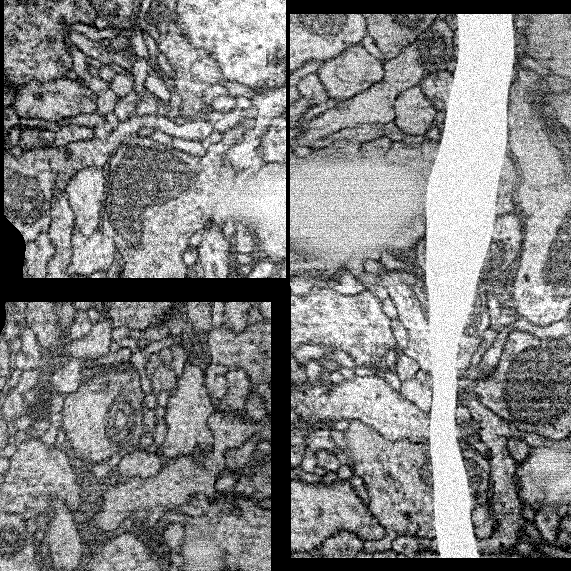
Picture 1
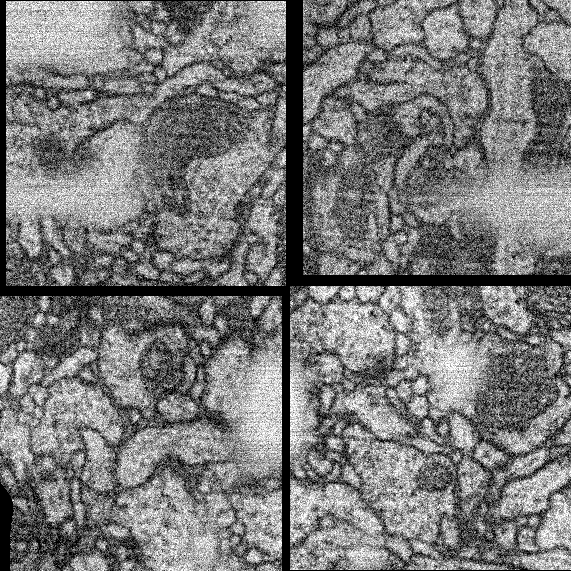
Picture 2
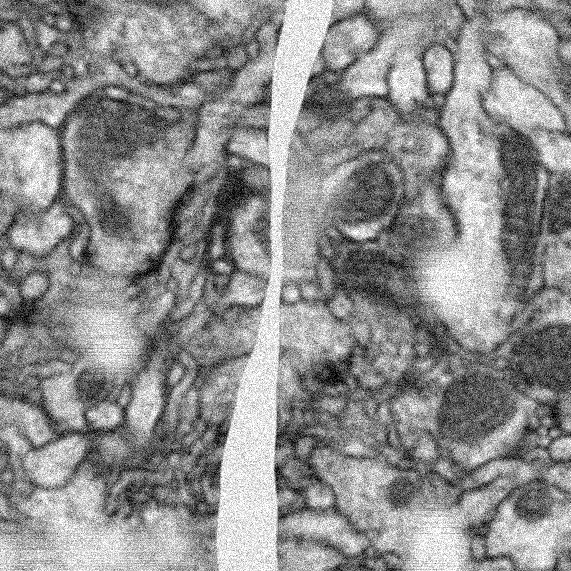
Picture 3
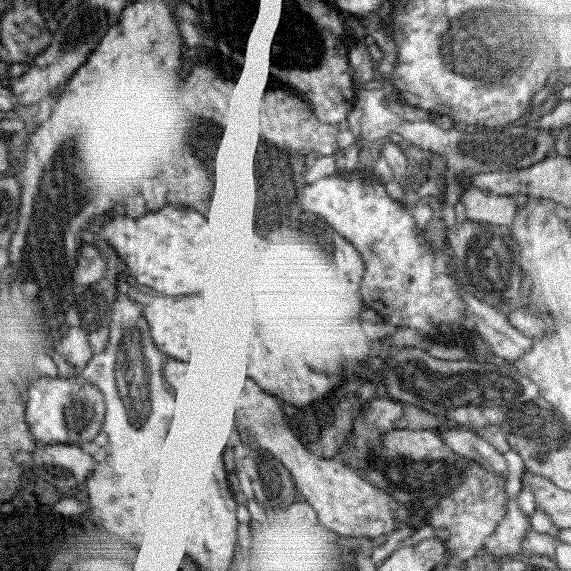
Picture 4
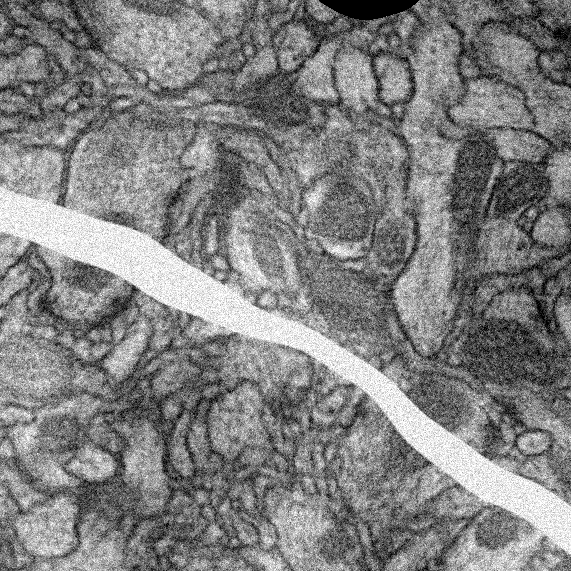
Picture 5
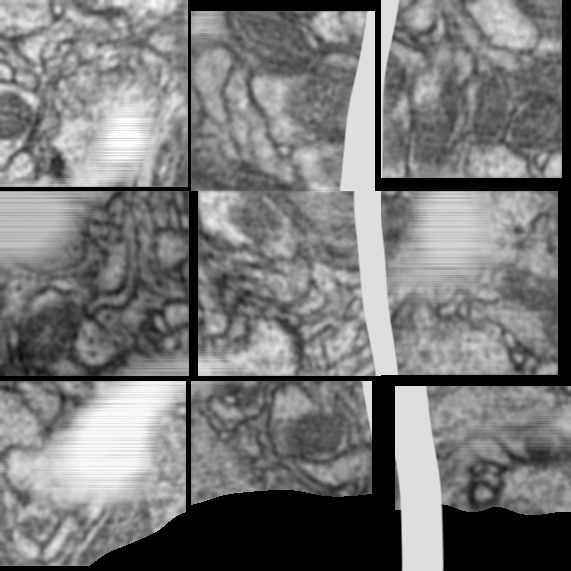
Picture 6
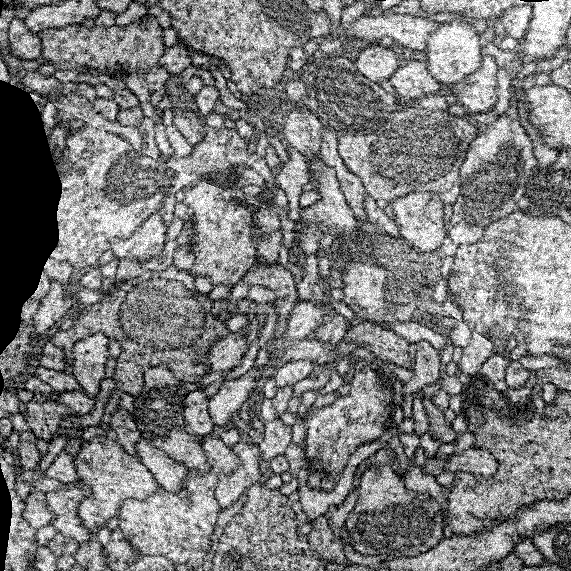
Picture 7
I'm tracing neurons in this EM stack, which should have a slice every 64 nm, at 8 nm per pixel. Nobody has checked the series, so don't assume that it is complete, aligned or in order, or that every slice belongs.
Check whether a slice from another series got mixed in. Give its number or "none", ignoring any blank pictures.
4

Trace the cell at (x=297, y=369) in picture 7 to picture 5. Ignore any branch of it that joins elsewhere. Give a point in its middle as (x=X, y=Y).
(x=172, y=408)

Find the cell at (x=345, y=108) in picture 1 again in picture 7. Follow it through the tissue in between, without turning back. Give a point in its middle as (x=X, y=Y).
(x=412, y=81)

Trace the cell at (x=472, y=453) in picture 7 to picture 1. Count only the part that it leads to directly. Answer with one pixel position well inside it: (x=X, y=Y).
(x=407, y=488)

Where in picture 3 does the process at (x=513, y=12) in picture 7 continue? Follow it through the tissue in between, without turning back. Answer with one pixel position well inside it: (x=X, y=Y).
(x=454, y=21)

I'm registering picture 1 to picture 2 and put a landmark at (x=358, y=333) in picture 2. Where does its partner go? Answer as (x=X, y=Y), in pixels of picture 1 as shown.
(x=354, y=321)

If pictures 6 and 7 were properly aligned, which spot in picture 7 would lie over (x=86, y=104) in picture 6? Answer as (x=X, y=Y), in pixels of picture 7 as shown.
(x=190, y=143)

